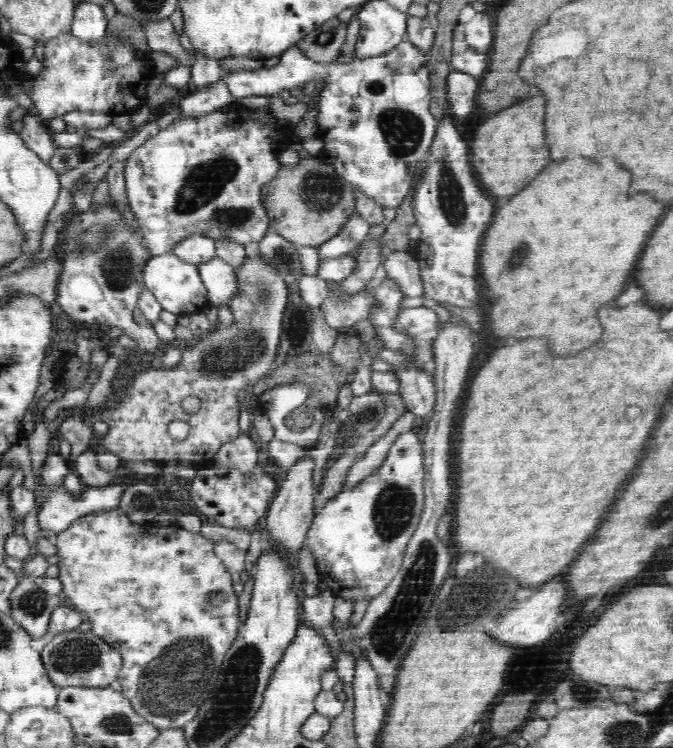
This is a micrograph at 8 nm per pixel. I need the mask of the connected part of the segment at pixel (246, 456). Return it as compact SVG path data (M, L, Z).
M239 433L236 440L222 444L215 454L213 466L237 468L242 472L250 472L257 464L258 447L256 442L246 433Z

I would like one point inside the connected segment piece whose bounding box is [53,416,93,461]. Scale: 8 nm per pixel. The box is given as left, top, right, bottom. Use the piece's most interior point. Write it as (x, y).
(76, 433)

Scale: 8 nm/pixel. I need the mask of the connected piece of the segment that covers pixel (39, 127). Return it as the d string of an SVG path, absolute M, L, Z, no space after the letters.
M27 111L18 123L17 130L25 145L32 152L38 153L44 163L49 164L49 160L58 147L52 143L51 129L47 126L47 123Z

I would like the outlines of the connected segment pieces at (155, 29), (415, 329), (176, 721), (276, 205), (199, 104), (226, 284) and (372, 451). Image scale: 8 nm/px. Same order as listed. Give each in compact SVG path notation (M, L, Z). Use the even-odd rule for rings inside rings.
M166 17L165 19L150 20L143 30L147 36L147 44L152 51L164 51L172 57L176 57L177 65L190 67L192 62L187 50L181 45L179 35L174 29L174 24Z
M424 306L404 308L393 322L394 329L410 337L437 328L438 316L433 309Z
M117 507L112 510L102 510L88 516L82 516L75 520L66 530L59 532L56 537L58 547L59 575L62 583L62 595L67 596L68 604L82 611L91 624L91 631L106 643L110 643L118 649L122 655L122 666L118 680L122 686L123 695L129 700L133 709L150 724L153 724L159 732L168 728L181 728L190 722L200 710L205 700L219 679L219 669L222 666L225 654L230 650L232 643L236 640L241 617L238 608L238 596L232 587L231 571L220 557L214 552L213 541L204 538L200 533L190 532L178 526L156 527L148 524L133 524L131 520Z
M301 159L294 168L281 168L278 175L261 189L262 203L265 204L266 214L270 217L270 228L286 240L297 246L317 247L342 230L356 208L354 187L328 164L323 161Z
M222 77L218 82L214 82L206 88L200 88L196 93L183 98L178 104L180 108L179 116L181 118L199 117L228 104L234 99Z
M214 258L198 265L198 270L212 305L227 304L234 294L238 294L236 271L231 264Z
M410 419L401 420L394 423L389 431L381 436L372 446L365 452L365 455L354 462L354 465L348 470L348 477L344 482L344 488L340 491L350 490L354 486L358 486L364 478L368 478L370 474L373 474L380 466L382 462L386 460L388 456L388 450L392 448L394 440L402 434L402 432L408 432L412 430L414 424Z

